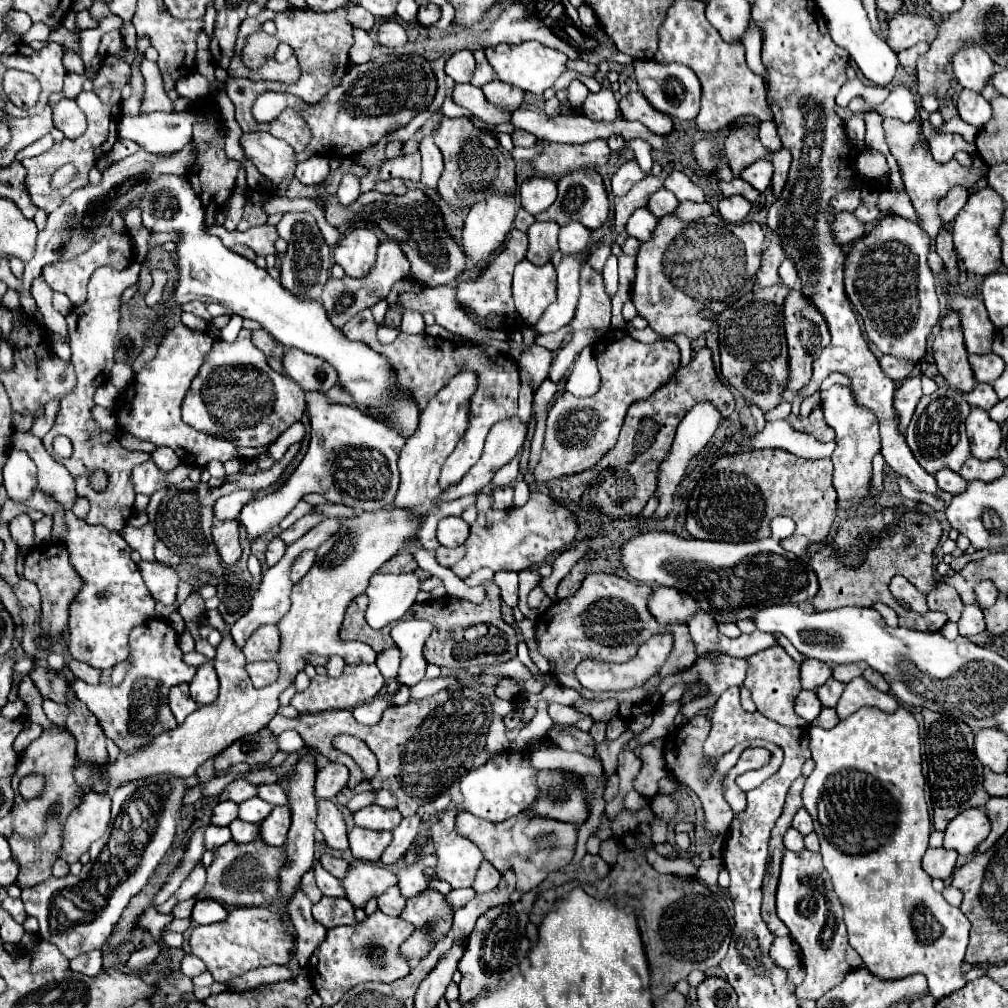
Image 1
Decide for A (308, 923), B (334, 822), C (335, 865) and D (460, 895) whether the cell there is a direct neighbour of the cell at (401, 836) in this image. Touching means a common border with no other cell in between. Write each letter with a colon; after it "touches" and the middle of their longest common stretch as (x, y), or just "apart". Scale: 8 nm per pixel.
A: apart
B: apart
C: apart
D: apart

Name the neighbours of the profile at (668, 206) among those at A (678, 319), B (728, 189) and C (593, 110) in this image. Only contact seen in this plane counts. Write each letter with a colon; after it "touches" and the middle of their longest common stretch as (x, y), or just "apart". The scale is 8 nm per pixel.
A: touches (666, 215)
B: apart
C: apart

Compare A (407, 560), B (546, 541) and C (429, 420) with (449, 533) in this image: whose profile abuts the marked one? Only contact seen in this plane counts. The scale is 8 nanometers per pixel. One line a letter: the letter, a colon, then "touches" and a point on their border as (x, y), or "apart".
A: apart
B: touches (468, 535)
C: touches (438, 523)

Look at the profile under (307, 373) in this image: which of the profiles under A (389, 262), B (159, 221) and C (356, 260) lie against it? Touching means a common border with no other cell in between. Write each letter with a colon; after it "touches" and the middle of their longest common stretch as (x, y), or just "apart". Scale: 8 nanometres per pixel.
A: apart
B: touches (317, 356)
C: apart

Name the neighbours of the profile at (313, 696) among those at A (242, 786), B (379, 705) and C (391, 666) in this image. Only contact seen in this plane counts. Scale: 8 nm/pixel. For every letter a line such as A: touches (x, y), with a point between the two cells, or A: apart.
A: apart
B: touches (363, 702)
C: touches (381, 672)

